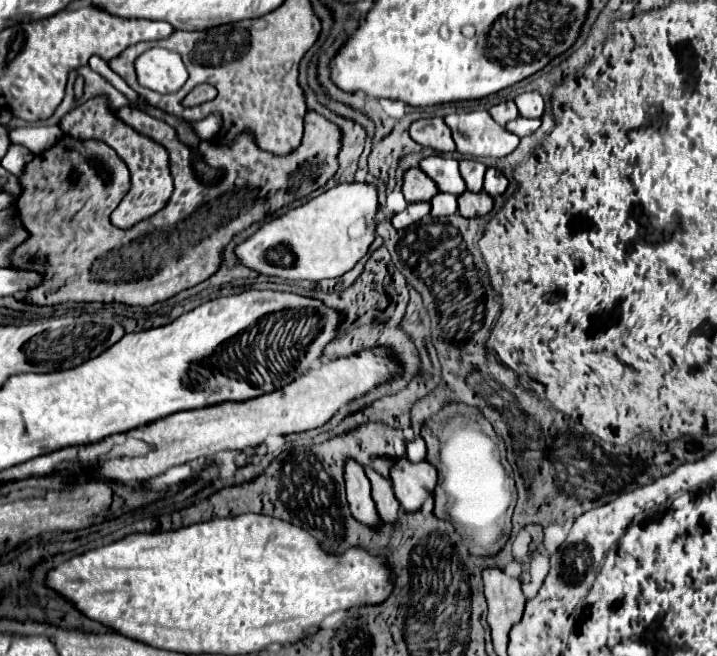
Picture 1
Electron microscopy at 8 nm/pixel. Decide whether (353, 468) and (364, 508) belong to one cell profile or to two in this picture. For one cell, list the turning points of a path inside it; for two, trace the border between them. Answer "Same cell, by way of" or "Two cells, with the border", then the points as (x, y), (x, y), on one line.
Same cell, by way of (363, 483)

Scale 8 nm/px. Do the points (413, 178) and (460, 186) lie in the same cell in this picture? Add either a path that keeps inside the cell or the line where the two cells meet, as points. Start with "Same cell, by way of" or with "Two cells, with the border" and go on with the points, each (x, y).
Two cells, with the border (419, 168), (424, 173), (426, 173), (426, 175), (428, 175), (428, 177), (430, 177), (430, 179), (434, 181), (434, 183), (436, 183), (439, 192)

